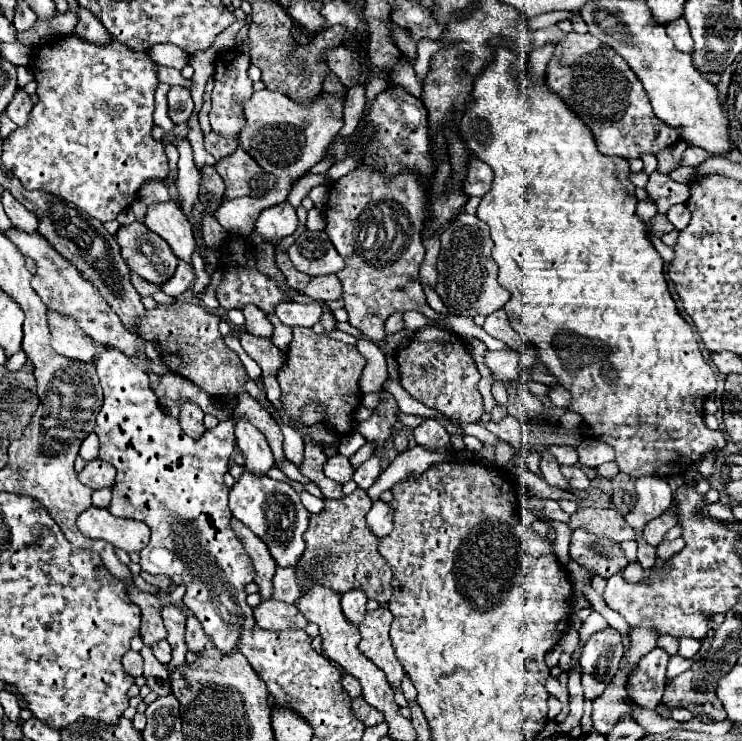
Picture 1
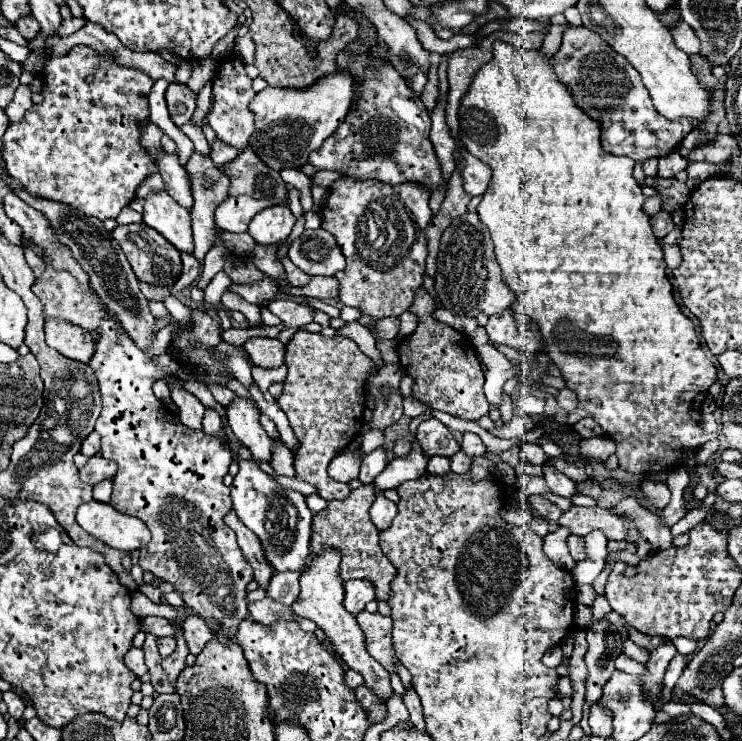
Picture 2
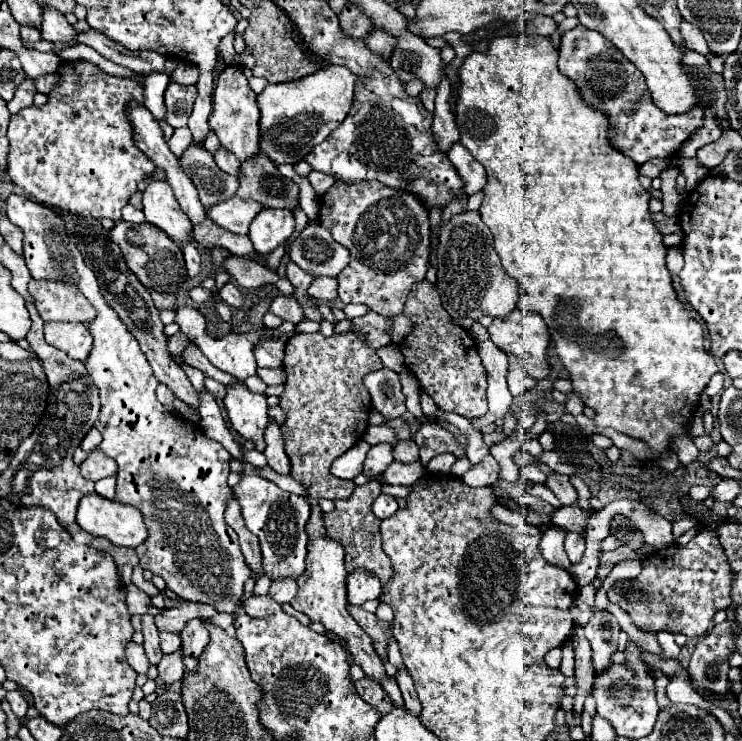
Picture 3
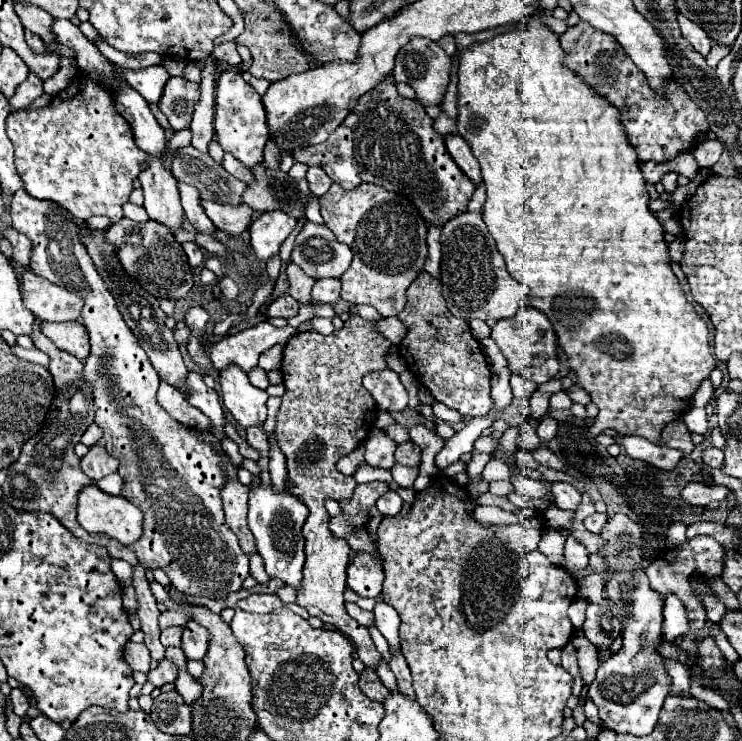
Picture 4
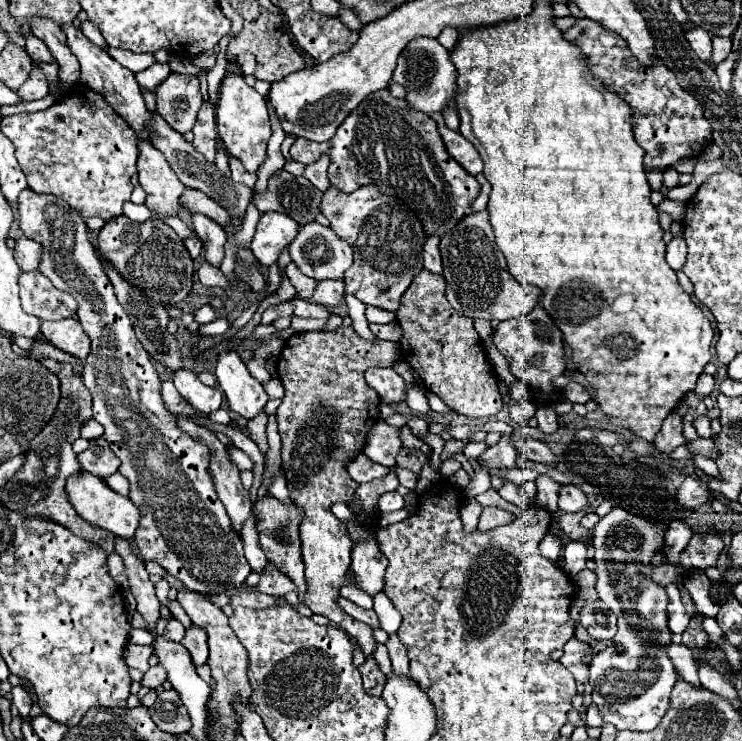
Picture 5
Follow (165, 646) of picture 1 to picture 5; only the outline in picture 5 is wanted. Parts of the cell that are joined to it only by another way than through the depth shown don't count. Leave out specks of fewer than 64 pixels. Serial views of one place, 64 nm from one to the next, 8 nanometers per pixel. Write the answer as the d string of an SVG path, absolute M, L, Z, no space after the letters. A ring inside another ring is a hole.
M170 618L162 636L164 636L164 638L168 638L168 640L176 640L176 642L180 642L180 640L184 638L184 632L186 632L186 630L184 630L184 626L180 624L180 620Z

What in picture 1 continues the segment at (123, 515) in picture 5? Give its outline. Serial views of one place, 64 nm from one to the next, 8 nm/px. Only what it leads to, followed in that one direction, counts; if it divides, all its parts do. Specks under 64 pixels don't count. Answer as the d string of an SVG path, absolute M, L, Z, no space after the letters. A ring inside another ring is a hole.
M90 506L78 518L78 528L88 538L102 538L124 552L140 552L150 542L148 526L140 520L112 516L108 508Z

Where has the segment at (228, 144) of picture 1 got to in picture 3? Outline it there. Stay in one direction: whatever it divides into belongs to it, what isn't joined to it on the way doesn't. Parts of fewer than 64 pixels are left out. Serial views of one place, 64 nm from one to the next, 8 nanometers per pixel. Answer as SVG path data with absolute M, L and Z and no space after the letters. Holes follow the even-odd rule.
M220 148L220 150L216 152L214 160L216 160L216 164L218 164L224 172L228 172L228 174L232 174L232 176L240 176L240 160L236 160L236 156L232 156L228 150Z

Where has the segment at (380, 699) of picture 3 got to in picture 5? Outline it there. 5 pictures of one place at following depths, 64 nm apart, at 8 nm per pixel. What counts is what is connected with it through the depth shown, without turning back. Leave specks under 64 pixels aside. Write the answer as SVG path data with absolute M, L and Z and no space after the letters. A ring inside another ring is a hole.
M364 660L362 666L358 666L360 674L362 674L362 682L364 682L364 688L368 694L374 694L374 696L380 696L382 694L382 688L384 688L384 680L386 676L382 674L380 666L376 664L376 660Z

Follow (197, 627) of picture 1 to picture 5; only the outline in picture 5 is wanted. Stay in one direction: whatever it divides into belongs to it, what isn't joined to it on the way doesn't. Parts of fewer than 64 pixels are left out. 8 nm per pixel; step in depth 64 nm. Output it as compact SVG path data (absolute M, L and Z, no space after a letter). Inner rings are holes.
M192 626L190 630L186 630L182 644L188 648L196 666L202 666L208 662L208 644L206 644L206 634L202 628Z

